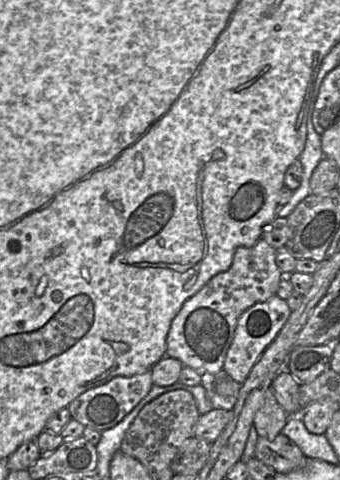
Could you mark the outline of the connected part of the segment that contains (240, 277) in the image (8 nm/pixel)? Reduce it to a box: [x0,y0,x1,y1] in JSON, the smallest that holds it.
[166,238,283,378]

